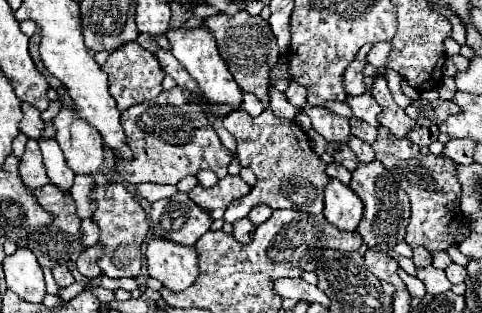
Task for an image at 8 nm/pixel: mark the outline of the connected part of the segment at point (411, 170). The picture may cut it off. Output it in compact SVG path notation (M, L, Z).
M380 127L378 139L374 141L376 159L398 179L398 185L406 191L412 203L412 217L406 231L406 243L410 247L424 247L430 253L446 251L452 245L458 245L466 239L460 233L466 215L460 211L460 195L462 187L458 183L456 167L444 155L422 155L418 145L410 139L398 139L390 133L390 129Z

